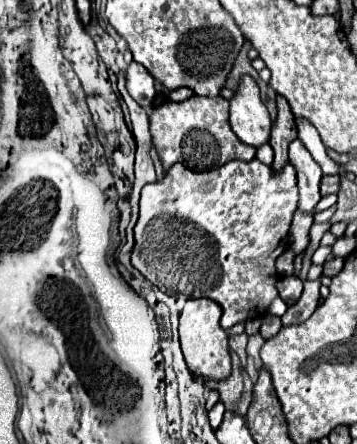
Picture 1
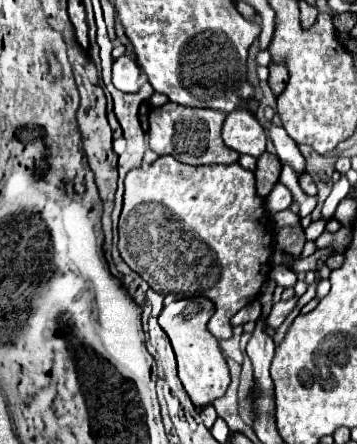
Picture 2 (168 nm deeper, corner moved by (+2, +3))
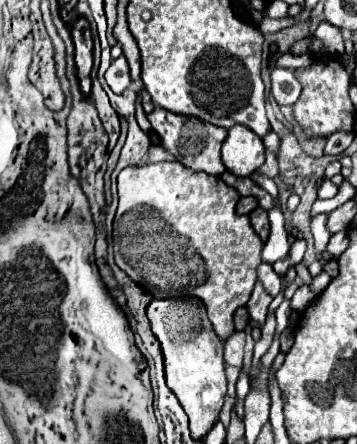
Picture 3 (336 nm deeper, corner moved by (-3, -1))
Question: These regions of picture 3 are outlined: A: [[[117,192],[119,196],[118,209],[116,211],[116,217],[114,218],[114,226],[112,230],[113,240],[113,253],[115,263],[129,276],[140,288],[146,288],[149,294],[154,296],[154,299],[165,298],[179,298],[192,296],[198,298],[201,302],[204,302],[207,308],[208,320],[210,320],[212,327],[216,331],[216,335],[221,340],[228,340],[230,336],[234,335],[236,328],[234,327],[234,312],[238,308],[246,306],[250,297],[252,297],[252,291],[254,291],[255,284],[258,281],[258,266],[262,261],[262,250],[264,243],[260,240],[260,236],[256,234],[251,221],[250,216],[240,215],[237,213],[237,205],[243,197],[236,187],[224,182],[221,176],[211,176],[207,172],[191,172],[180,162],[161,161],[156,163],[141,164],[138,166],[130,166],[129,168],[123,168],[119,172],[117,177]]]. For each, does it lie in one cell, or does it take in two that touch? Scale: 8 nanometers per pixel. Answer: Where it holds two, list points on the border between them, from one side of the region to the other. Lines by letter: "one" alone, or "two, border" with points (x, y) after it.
A: one

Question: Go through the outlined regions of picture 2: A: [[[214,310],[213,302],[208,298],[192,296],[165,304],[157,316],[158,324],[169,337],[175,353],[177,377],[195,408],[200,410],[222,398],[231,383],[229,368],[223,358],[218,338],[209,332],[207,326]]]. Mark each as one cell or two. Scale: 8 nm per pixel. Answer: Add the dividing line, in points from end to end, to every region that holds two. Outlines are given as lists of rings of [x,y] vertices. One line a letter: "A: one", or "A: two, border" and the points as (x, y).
A: one

